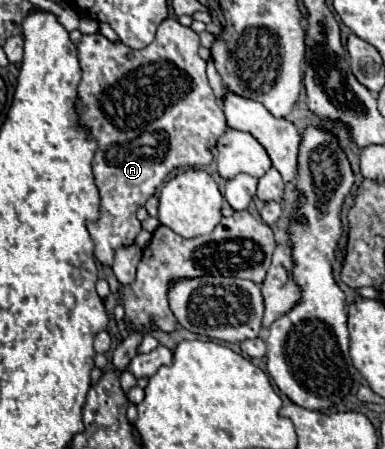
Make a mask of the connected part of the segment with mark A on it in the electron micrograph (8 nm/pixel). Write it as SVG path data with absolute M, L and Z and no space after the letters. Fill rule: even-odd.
M167 18L161 22L155 40L145 50L131 50L125 44L113 44L103 34L81 36L77 44L83 78L77 88L75 110L79 116L79 126L87 132L87 138L97 142L97 152L93 158L93 178L101 196L99 218L95 222L89 222L87 230L95 244L95 258L105 266L113 264L117 248L131 246L135 242L135 236L141 232L141 222L135 216L137 208L155 194L157 186L175 168L207 166L213 160L211 148L227 130L225 114L215 100L205 74L207 62L199 58L197 50L199 34L179 24L175 18Z

